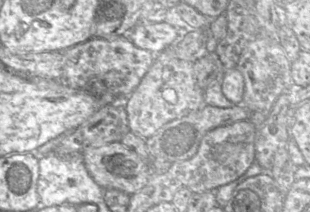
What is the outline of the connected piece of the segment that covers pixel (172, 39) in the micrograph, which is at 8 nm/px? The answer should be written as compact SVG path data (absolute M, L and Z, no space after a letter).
M139 21L127 34L138 48L159 54L172 46L179 38L178 31L165 22L151 23Z

